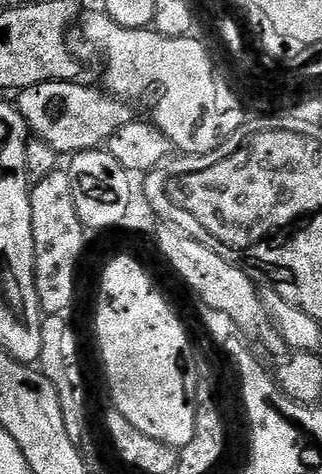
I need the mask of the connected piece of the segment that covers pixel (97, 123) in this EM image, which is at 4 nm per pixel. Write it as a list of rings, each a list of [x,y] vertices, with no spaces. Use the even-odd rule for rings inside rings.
[[[77,79],[40,82],[21,89],[16,97],[20,114],[29,122],[31,133],[37,139],[39,136],[48,147],[65,154],[102,148],[128,119],[128,104],[121,95],[102,86],[93,88],[90,84],[78,83]]]

